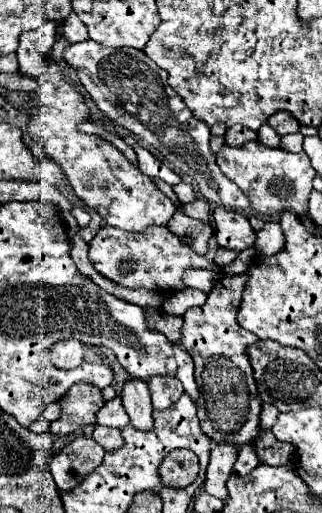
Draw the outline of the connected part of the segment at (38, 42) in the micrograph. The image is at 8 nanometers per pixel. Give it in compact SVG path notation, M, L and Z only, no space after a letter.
M46 21L44 25L40 25L38 29L26 31L18 37L20 45L16 49L16 57L20 63L20 73L40 79L40 73L44 73L44 69L40 69L42 57L46 57L52 51L54 39L56 39L56 21Z

